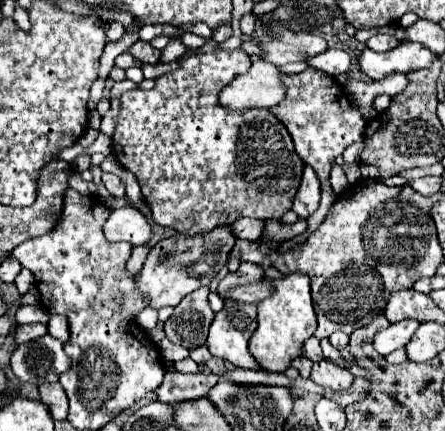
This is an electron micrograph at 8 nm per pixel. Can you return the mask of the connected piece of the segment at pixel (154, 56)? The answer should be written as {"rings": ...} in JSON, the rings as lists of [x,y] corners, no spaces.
{"rings":[[[144,41],[134,43],[134,45],[128,49],[128,53],[132,53],[132,55],[134,55],[136,59],[140,59],[142,63],[150,63],[150,65],[158,63],[158,59],[160,59],[160,51],[154,49],[152,45],[144,43]]]}

